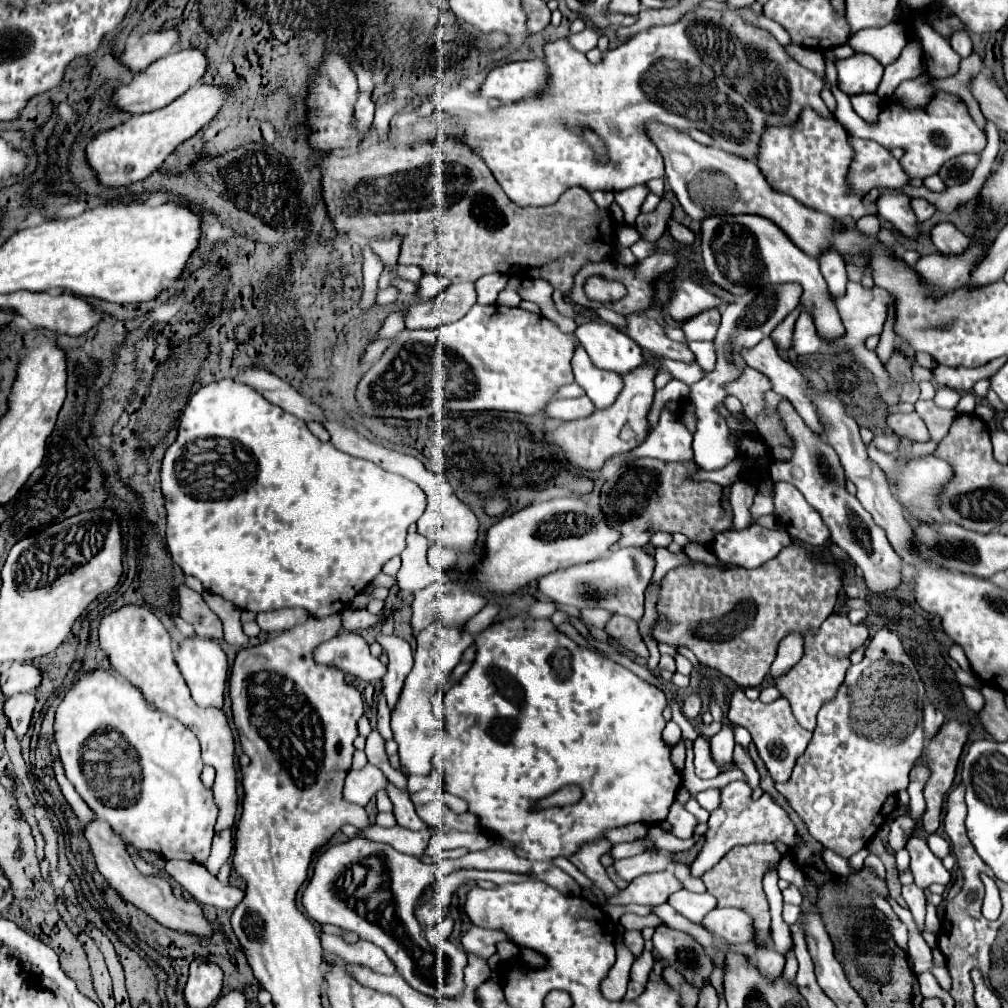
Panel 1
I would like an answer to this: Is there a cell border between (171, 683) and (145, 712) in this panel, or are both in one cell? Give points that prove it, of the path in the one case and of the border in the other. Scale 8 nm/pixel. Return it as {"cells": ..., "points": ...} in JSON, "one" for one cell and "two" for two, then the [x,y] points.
{"cells":"two","points":[[124,677],[138,690],[142,691],[146,702],[154,704],[159,711],[162,711],[162,714],[170,715],[187,726]]}

